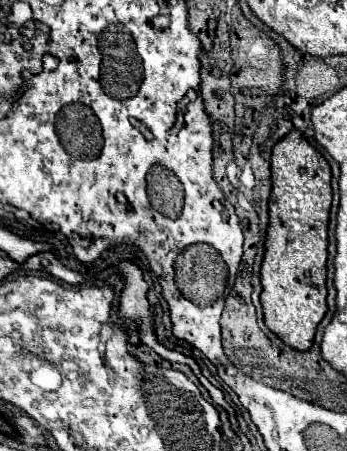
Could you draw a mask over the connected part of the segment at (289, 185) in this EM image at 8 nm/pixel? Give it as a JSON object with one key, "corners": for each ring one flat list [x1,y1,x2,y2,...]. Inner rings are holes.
{"corners":[[289,131,271,151,271,197,265,255,261,265,261,305,265,325,297,351,313,345,317,323,327,313,327,227,331,169,299,131]]}

